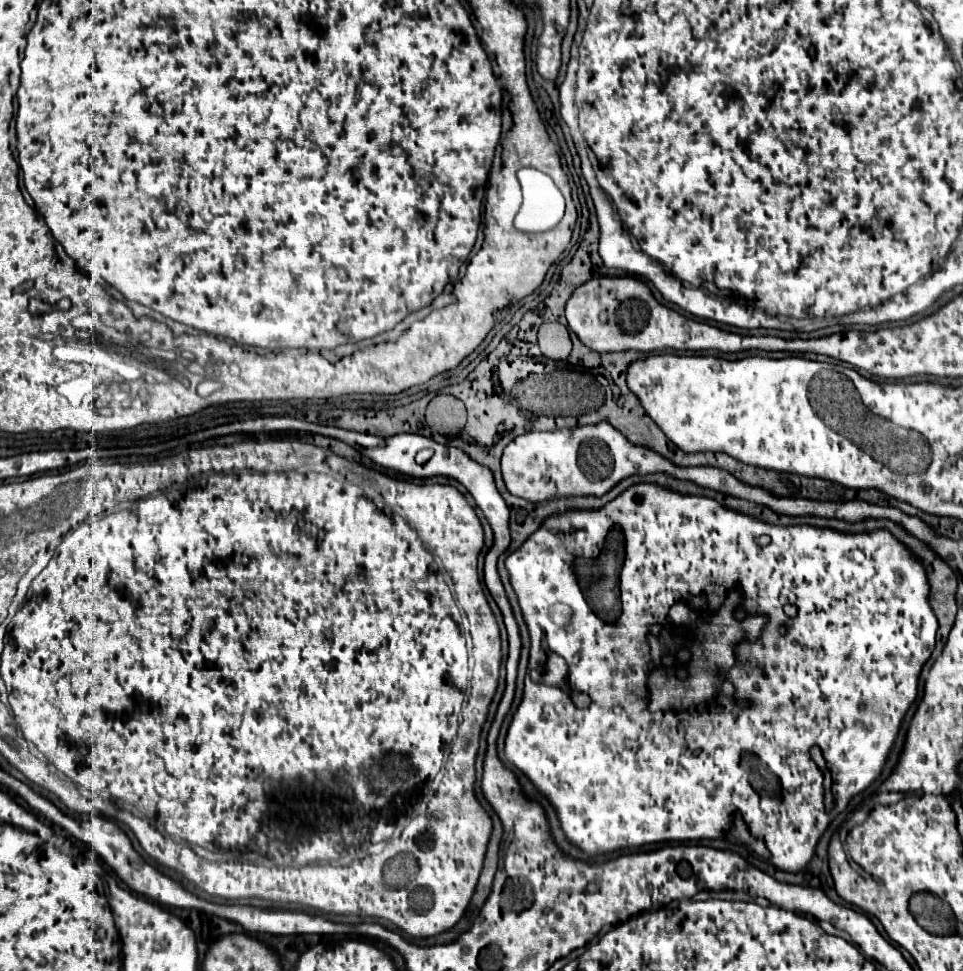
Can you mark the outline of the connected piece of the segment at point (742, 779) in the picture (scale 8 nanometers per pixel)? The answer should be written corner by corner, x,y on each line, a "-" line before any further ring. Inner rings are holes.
638,482
638,484
634,484
634,486
630,486
630,488
626,488
626,490
624,490
624,492
622,492
622,494
620,494
620,496
618,496
618,498
614,498
614,500
612,500
612,502
608,502
608,504
606,504
606,506
602,506
602,508
596,508
596,510
570,510
570,512
556,512
556,514
552,514
552,516
550,516
550,518
546,518
546,520
544,520
544,522
542,522
542,526
540,526
540,528
538,528
538,530
536,530
536,532
534,532
534,534
532,534
532,536
530,536
530,538
528,538
528,540
526,540
526,542
524,542
524,544
522,544
522,546
520,546
520,548
518,548
518,550
516,550
516,552
512,552
512,554
510,554
510,556
508,556
508,558
506,558
506,562
504,562
504,564
506,564
506,570
508,570
508,576
510,576
510,584
512,584
512,588
514,588
514,592
516,592
516,596
518,596
518,604
520,604
520,610
522,610
522,616
524,616
524,620
526,620
526,626
528,626
528,632
530,632
530,656
529,656
529,661
528,661
528,673
527,673
527,675
526,675
526,677
525,677
525,680
524,680
524,696
522,696
522,702
520,702
520,706
518,706
518,710
516,710
516,714
514,714
514,718
512,718
512,722
510,722
510,730
508,730
508,734
506,734
506,742
504,742
504,754
506,754
506,760
508,760
508,762
510,762
510,764
512,764
512,766
516,766
516,768
518,768
518,770
520,770
520,772
522,772
522,774
524,774
524,776
528,776
528,780
530,780
530,782
532,782
532,784
534,784
534,786
536,786
536,790
538,790
538,792
540,792
540,794
542,794
542,796
544,796
544,798
546,798
546,800
548,800
548,802
550,802
550,804
552,804
552,806
554,806
554,810
556,810
556,816
558,816
558,822
560,822
560,830
562,830
562,834
564,834
564,838
566,838
566,840
568,840
568,842
570,842
570,844
572,844
572,846
576,846
576,848
580,848
580,850
582,850
582,852
584,852
584,854
588,854
588,856
596,856
596,854
608,854
608,852
614,852
614,850
622,850
622,848
640,848
640,846
644,846
644,844
654,844
654,842
656,842
656,844
658,844
658,842
672,842
672,840
674,840
674,842
688,842
688,840
702,840
702,838
720,838
720,836
722,836
722,834
724,834
724,832
726,832
726,830
728,830
728,828
730,828
730,820
732,820
732,812
734,812
734,810
740,810
740,812
742,812
742,818
744,818
744,822
746,822
746,824
748,824
748,828
750,828
750,832
752,832
752,834
754,834
754,836
758,836
758,838
762,838
762,840
764,840
764,844
766,844
766,848
768,848
768,850
770,850
770,854
772,854
772,858
770,858
770,862
772,862
772,864
774,864
774,866
776,866
776,868
778,868
778,870
782,870
782,872
792,872
792,874
796,874
796,872
800,872
800,870
804,870
804,868
806,868
806,866
808,866
808,864
810,864
810,860
812,860
812,858
814,858
814,854
816,854
816,846
818,846
818,840
820,840
820,838
822,838
822,834
824,834
824,832
826,832
826,828
828,828
828,826
830,826
830,822
832,822
832,816
830,816
830,814
826,814
826,812
827,812
827,813
830,813
830,811
831,811
831,809
832,809
832,808
833,808
833,804
834,804
834,799
835,799
835,798
834,798
834,794
833,794
833,792
832,792
832,785
833,785
833,779
832,779
832,778
834,778
834,782
836,782
836,804
834,804
834,806
838,806
838,814
840,814
840,812
842,812
842,810
844,810
844,808
846,808
846,806
848,806
848,802
850,802
850,800
852,800
852,798
854,798
854,796
856,796
856,794
860,794
860,792
864,792
864,790
866,790
866,788
868,788
868,786
870,786
870,784
872,784
872,782
874,782
874,780
878,780
878,778
880,778
880,774
882,774
882,770
884,770
884,764
886,764
886,760
888,760
888,756
890,756
890,752
892,752
892,748
894,748
894,742
896,742
896,738
898,738
898,732
900,732
900,726
902,726
902,720
904,720
904,716
906,716
906,712
908,712
908,708
910,708
910,706
912,706
912,702
914,702
914,700
916,700
916,696
918,696
918,676
920,676
920,670
922,670
922,666
924,666
924,664
926,664
926,660
928,660
928,658
930,658
930,654
932,654
932,650
934,650
934,642
936,642
936,630
938,630
938,620
936,620
936,616
934,616
934,612
932,612
932,606
930,606
930,584
928,584
928,574
926,574
926,568
924,568
924,564
922,564
922,562
920,562
920,560
918,560
918,558
916,558
916,556
914,556
914,554
912,554
912,552
910,552
910,550
908,550
908,548
906,548
906,546
904,546
904,544
902,544
902,542
900,542
900,540
898,540
898,538
896,538
896,536
894,536
894,534
892,534
892,532
890,532
890,530
886,530
886,528
878,528
878,530
874,530
874,532
864,532
864,534
846,534
846,532
840,532
840,530
834,530
834,528
818,528
818,526
810,526
810,524
798,524
798,526
772,526
772,524
766,524
766,522
762,522
762,520
758,520
758,518
754,518
754,516
752,516
752,514
744,514
744,512
736,512
736,510
730,510
730,508
726,508
726,506
722,506
722,504
718,504
718,502
716,502
716,500
714,500
714,498
708,498
708,496
694,496
694,494
680,494
680,492
676,492
676,490
672,490
672,488
664,488
664,486
660,486
660,484
648,484
648,482
-
614,524
620,524
620,528
622,528
622,532
624,532
624,538
626,538
626,546
624,546
624,554
626,554
626,556
624,556
624,566
622,566
622,572
620,572
620,602
622,602
622,612
620,612
620,616
618,616
618,618
616,618
616,620
614,620
614,622
604,622
604,620
602,620
602,618
598,618
598,616
596,616
596,614
594,614
594,610
592,610
592,608
590,608
590,606
588,606
588,604
586,604
586,596
584,596
584,592
582,592
582,590
580,590
580,584
578,584
578,578
576,578
576,570
574,570
574,564
576,564
576,560
578,560
578,558
598,558
598,556
600,556
600,552
602,552
602,548
604,548
604,542
606,542
606,534
608,534
608,530
610,530
610,528
612,528
612,526
614,526
-
762,534
768,534
768,536
770,536
770,538
772,538
772,540
770,540
770,544
768,544
768,546
758,546
758,544
756,544
756,540
754,540
754,538
756,538
756,536
762,536
-
738,584
740,584
740,586
742,586
742,588
744,588
744,592
746,592
746,600
744,600
744,610
740,610
740,612
744,612
744,614
752,614
752,616
746,616
746,618
744,618
744,620
742,620
742,616
740,616
740,614
738,614
738,612
734,612
734,614
732,614
732,612
733,612
733,609
734,609
734,608
735,608
735,606
738,606
738,605
740,605
740,604
741,604
741,602
742,602
742,600
743,600
743,595
742,595
742,591
739,591
739,590
738,590
738,591
737,591
737,590
733,590
733,591
730,591
730,592
728,592
728,594
727,594
727,596
726,596
726,598
725,598
725,601
724,601
724,594
726,594
726,590
730,590
730,588
736,588
736,586
738,586
-
702,592
704,592
704,594
706,594
706,598
708,598
708,608
712,608
712,610
714,610
714,608
720,608
720,604
722,604
722,602
724,602
724,605
722,605
722,606
721,606
721,608
720,608
720,609
719,609
719,610
718,610
718,611
716,611
716,612
714,612
714,613
711,613
711,615
710,615
710,618
709,618
709,620
708,620
708,621
705,621
705,620
703,620
703,619
702,619
702,618
699,618
699,616
700,616
700,614
701,614
701,612
700,612
700,608
701,608
701,607
702,607
702,606
703,606
703,605
704,605
704,604
705,604
705,602
706,602
706,598
705,598
705,596
693,596
693,597
690,597
690,598
689,598
689,600
688,600
688,601
687,601
687,602
686,602
686,603
683,603
683,602
680,602
680,601
678,601
678,602
676,602
676,600
686,600
686,598
688,598
688,594
702,594
-
666,614
668,614
668,616
669,616
669,618
670,618
670,619
671,619
671,621
672,621
672,623
673,623
673,624
674,624
674,625
675,625
675,627
677,627
677,626
680,626
680,625
682,625
682,626
686,626
686,625
687,625
687,626
688,626
688,625
689,625
689,626
690,626
690,628
691,628
691,630
692,630
692,631
693,631
693,632
694,632
694,634
696,634
696,635
697,635
697,636
698,636
698,637
699,637
699,638
701,638
701,640
700,640
700,643
699,643
699,642
698,642
698,643
697,643
697,644
696,644
696,645
695,645
695,646
693,646
693,648
692,648
692,653
691,653
691,651
690,651
690,650
689,650
689,648
690,648
690,646
688,646
688,647
686,647
686,646
683,646
683,647
680,647
680,646
681,646
681,642
680,642
680,641
681,641
681,636
680,636
680,635
679,635
679,634
673,634
673,632
672,632
672,630
670,630
670,629
667,629
667,628
663,628
663,629
662,629
662,630
661,630
661,631
660,631
660,633
659,633
659,635
658,635
658,636
647,636
647,639
648,639
648,641
649,641
649,645
650,645
650,646
648,646
648,642
646,642
646,638
644,638
644,636
646,636
646,632
650,632
650,630
654,630
654,632
658,632
658,628
660,628
660,624
668,624
668,622
670,622
670,620
668,620
668,618
666,618
-
780,624
786,624
786,626
788,626
788,632
786,632
786,634
784,634
784,636
780,636
780,632
778,632
778,626
780,626
-
742,638
744,638
744,639
746,639
746,640
749,640
749,641
750,641
750,642
754,642
754,640
758,640
758,638
760,638
760,640
758,640
758,644
750,644
750,642
740,642
740,644
738,644
738,646
736,646
736,656
738,656
738,662
736,662
736,656
735,656
735,654
734,654
734,650
733,650
733,649
734,649
734,646
735,646
735,645
736,645
736,644
737,644
737,642
739,642
739,641
740,641
740,640
741,640
741,639
742,639
-
650,653
651,653
651,656
652,656
652,660
653,660
653,662
654,662
654,665
655,665
655,669
654,669
654,670
652,670
652,671
651,671
651,673
650,673
650,675
649,675
649,690
648,690
648,693
649,693
649,696
648,696
648,703
647,703
647,708
648,708
648,710
649,710
649,711
651,711
651,712
646,712
646,676
648,676
648,670
650,670
650,668
652,668
652,664
650,664
-
661,663
662,663
662,665
663,665
663,667
664,667
664,668
666,668
666,669
667,669
667,670
669,670
669,671
672,671
672,672
673,672
673,673
674,673
674,674
675,674
675,675
676,675
676,676
680,676
680,680
679,680
679,681
677,681
677,683
675,683
675,677
674,677
674,675
673,675
673,674
672,674
672,675
670,675
670,676
668,676
668,678
667,678
667,670
666,670
666,669
660,669
660,668
663,668
663,667
662,667
662,665
661,665
-
734,686
736,686
736,696
738,696
738,698
740,698
740,700
742,700
742,698
750,698
750,702
752,702
752,704
750,704
750,706
748,706
748,708
746,708
746,706
742,706
742,704
732,704
732,702
730,702
730,700
728,700
728,698
730,698
730,696
733,696
733,694
734,694
734,692
735,692
735,688
734,688
-
700,752
702,752
702,754
706,754
706,756
708,756
708,758
700,758
700,756
694,756
694,755
698,755
698,754
699,754
699,753
700,753

